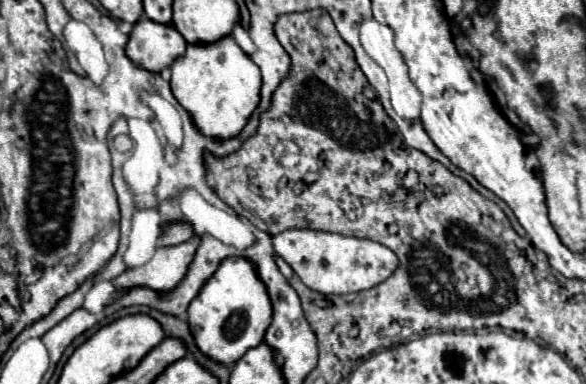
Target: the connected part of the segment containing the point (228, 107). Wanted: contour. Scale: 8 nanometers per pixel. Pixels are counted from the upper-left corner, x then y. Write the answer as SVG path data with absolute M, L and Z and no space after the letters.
M231 36L209 44L187 44L187 52L171 64L171 72L173 96L207 136L217 136L221 140L237 136L259 104L259 68Z

